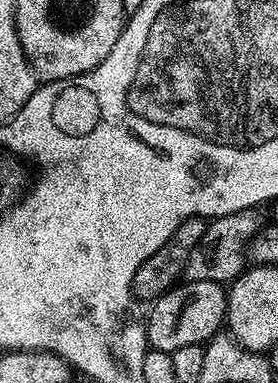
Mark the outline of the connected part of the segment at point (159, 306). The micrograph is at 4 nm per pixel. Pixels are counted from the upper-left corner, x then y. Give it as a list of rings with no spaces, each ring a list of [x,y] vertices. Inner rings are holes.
[[[188,281],[176,284],[168,293],[163,293],[155,301],[150,302],[151,314],[146,314],[147,343],[157,351],[172,353],[177,347],[203,345],[216,336],[224,328],[227,315],[227,289],[218,281]]]

